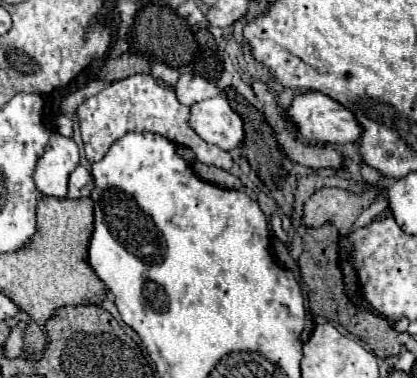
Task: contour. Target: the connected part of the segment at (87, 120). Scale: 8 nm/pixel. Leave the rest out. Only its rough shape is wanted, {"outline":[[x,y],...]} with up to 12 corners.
{"outline":[[145,73],[77,107],[89,163],[129,131],[191,147],[229,171],[229,152],[199,139],[189,107]]}

